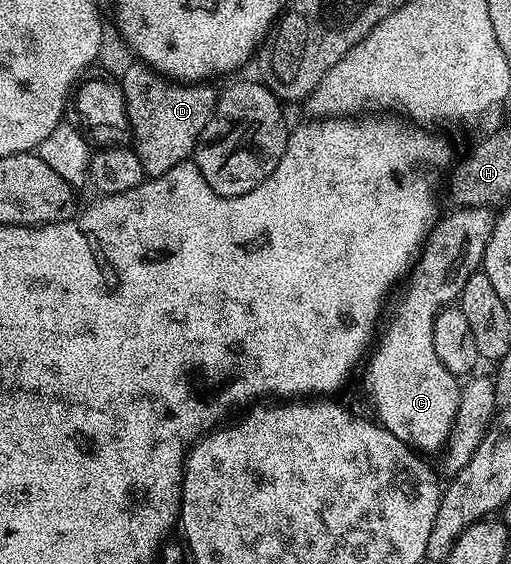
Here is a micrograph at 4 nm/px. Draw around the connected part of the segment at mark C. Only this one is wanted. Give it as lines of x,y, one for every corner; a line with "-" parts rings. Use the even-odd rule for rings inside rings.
459,207
452,211
456,212
433,224
414,267
407,273
408,285
400,296
400,305
393,310
384,333
379,333
367,357
368,396
376,411
375,419
394,438
420,454
439,453
447,445
462,387
457,376
450,374
434,354
434,318
459,297
466,278
483,265
484,245
494,223
488,208

